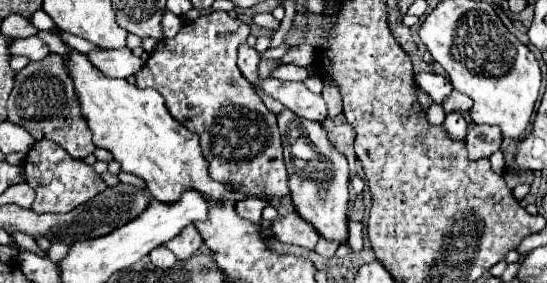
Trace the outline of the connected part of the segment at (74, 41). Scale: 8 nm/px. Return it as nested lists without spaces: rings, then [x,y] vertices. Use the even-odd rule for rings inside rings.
[[[54,29],[54,33],[58,34],[63,42],[69,47],[82,52],[82,53],[88,53],[90,50],[97,48],[96,45],[92,44],[91,42],[88,42],[87,40],[84,40],[83,38],[80,38],[78,36],[74,36],[70,33],[62,33],[64,31],[59,29]],[[61,32],[61,33],[60,33]]]

